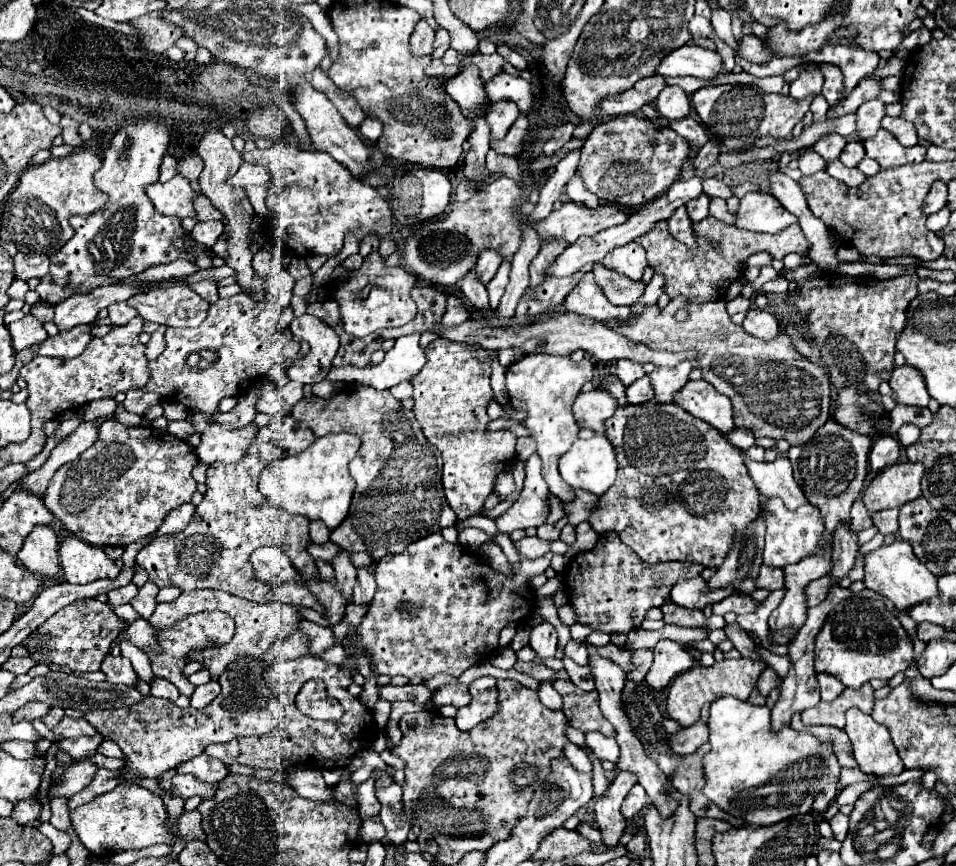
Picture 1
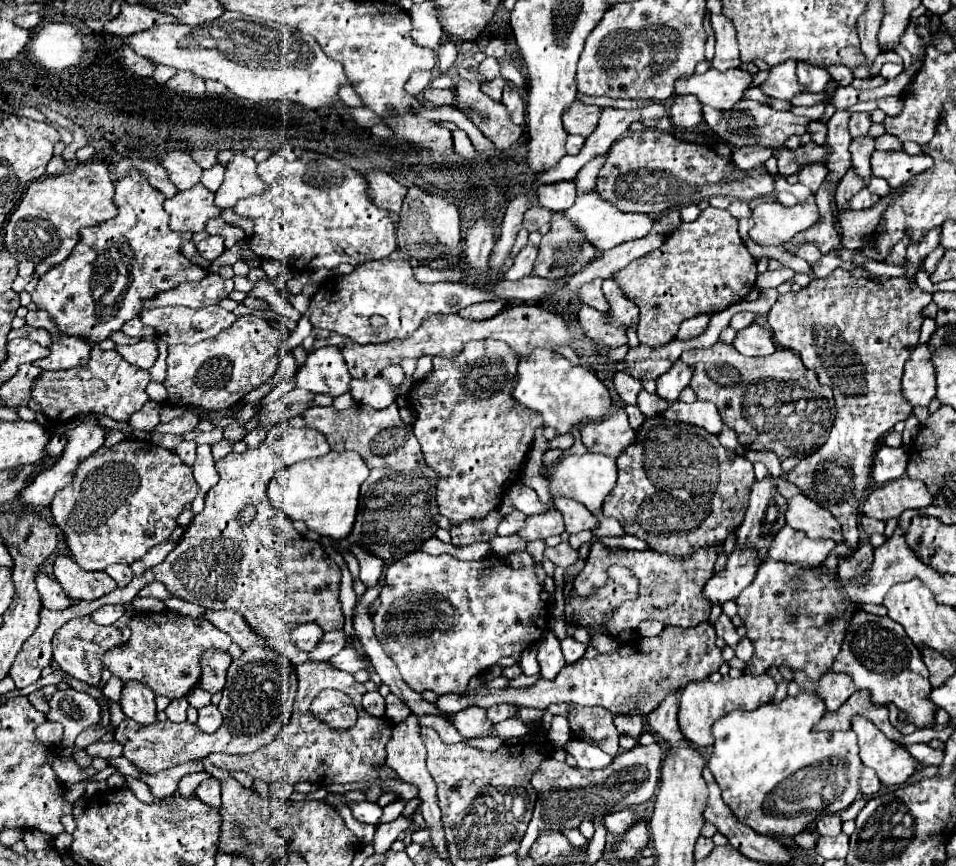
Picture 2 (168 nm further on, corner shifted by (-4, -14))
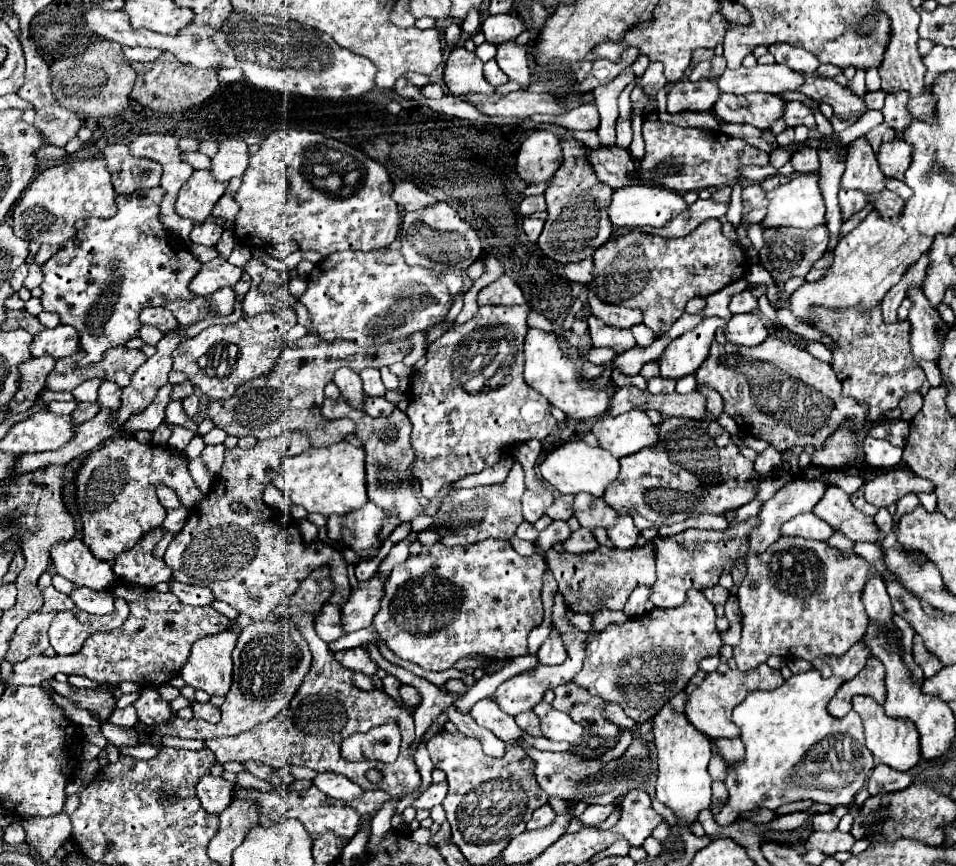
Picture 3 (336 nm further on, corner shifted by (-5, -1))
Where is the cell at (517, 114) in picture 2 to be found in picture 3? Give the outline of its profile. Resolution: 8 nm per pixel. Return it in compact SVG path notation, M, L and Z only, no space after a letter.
M515 39L497 45L495 61L499 63L501 71L511 81L517 81L521 85L529 83L531 69L529 69L529 63L527 63L527 47L525 45L517 45Z

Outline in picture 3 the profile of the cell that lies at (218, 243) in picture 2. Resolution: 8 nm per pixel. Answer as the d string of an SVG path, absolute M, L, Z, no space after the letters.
M205 221L205 223L199 223L193 227L189 239L197 245L207 245L207 247L213 247L217 245L217 241L221 239L221 233L223 233L223 227L219 223L211 223L211 221Z

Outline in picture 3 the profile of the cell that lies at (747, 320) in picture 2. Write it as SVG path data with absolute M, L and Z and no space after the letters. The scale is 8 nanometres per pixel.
M749 289L733 295L731 301L729 301L729 311L733 315L735 313L751 313L753 309L757 309L757 299L753 297L753 293Z

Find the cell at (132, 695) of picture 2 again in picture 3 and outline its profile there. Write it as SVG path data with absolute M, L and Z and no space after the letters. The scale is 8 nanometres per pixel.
M143 689L139 699L135 701L135 709L139 715L139 721L145 725L159 725L167 723L175 717L175 711L171 711L169 703L161 699L157 689Z

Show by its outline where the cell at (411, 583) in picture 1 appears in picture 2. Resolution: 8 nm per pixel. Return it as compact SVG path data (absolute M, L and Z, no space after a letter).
M422 550L414 552L414 554L408 554L406 558L400 558L398 562L390 564L386 568L386 580L384 580L384 586L380 590L380 608L378 612L372 616L374 620L374 632L376 632L376 638L382 642L382 646L386 646L386 654L390 654L390 658L394 658L404 682L414 690L414 692L424 692L424 690L432 690L434 694L446 694L446 692L458 692L462 694L462 690L468 690L468 682L472 676L478 676L482 674L484 670L488 670L490 666L494 666L500 658L504 656L512 656L514 660L520 660L520 654L524 648L528 648L530 644L534 644L542 634L544 634L544 626L548 626L548 604L540 600L540 592L542 592L542 584L538 582L538 576L536 576L536 568L534 568L534 562L530 558L528 552L516 552L520 554L522 558L522 566L520 568L512 568L508 564L504 564L506 560L504 558L498 558L498 556L488 556L488 558L482 558L482 560L476 560L476 562L462 562L462 560L456 560L448 554L440 554L440 556L432 556L432 554L426 554Z

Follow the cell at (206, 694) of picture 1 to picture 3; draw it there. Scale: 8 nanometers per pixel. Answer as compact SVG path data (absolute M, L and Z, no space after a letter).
M193 703L193 713L197 719L205 719L209 723L217 723L221 719L221 711L211 703Z

